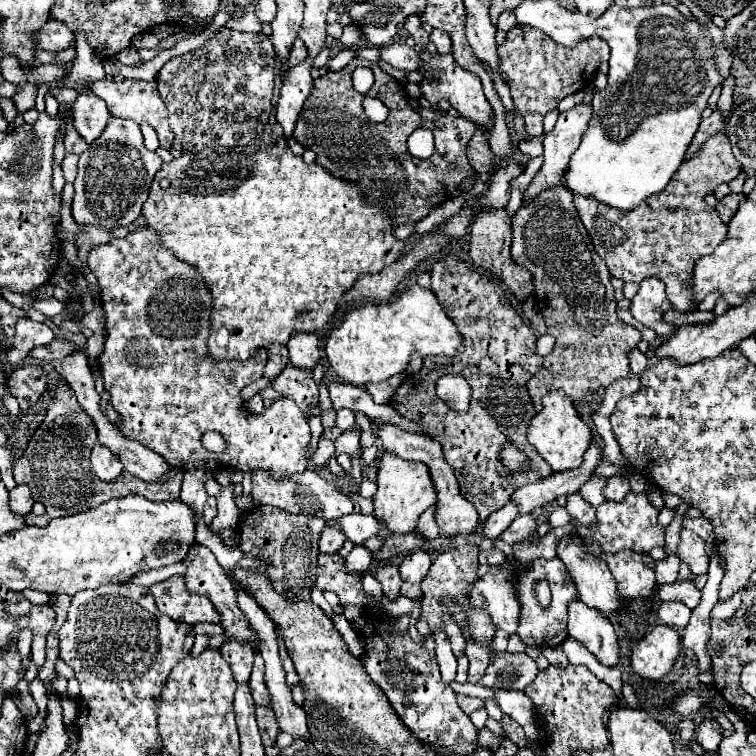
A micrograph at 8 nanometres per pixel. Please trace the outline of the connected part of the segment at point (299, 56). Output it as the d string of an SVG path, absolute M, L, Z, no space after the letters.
M298 38L292 46L294 46L294 48L292 48L292 54L290 54L290 58L288 58L288 66L296 66L296 62L300 64L300 62L306 58L306 48L302 46L302 40L300 40L300 38Z

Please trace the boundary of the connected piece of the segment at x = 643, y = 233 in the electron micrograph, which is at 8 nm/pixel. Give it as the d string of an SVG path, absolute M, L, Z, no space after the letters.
M720 132L710 136L693 158L682 163L668 188L644 200L636 210L622 212L604 206L594 198L580 198L580 194L572 196L578 216L592 236L594 248L606 262L610 274L622 282L642 282L650 276L660 278L666 284L666 296L672 308L688 312L696 308L690 300L690 274L694 262L704 254L712 254L728 232L726 224L704 198L706 194L712 194L716 186L732 182L740 170L740 162L734 158L726 134Z

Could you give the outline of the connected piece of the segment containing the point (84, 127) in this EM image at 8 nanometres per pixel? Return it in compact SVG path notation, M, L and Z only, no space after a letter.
M90 90L82 92L76 98L76 102L72 104L72 114L72 126L88 144L92 144L104 132L104 126L110 118L106 102L94 96Z

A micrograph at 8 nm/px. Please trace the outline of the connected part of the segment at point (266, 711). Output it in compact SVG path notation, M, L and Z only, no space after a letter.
M256 706L256 720L258 720L264 746L272 746L278 736L278 722L274 710L270 706Z

